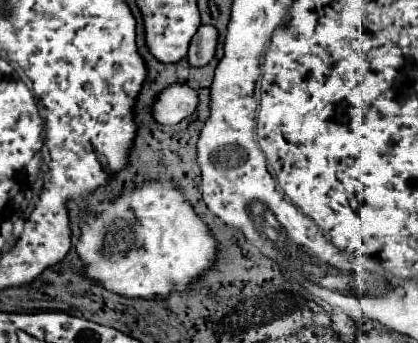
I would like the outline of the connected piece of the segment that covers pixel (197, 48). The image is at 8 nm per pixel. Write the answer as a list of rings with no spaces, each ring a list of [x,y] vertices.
[[[201,25],[189,45],[189,53],[187,53],[189,63],[193,67],[207,65],[215,57],[217,39],[219,39],[219,33],[213,25]]]

